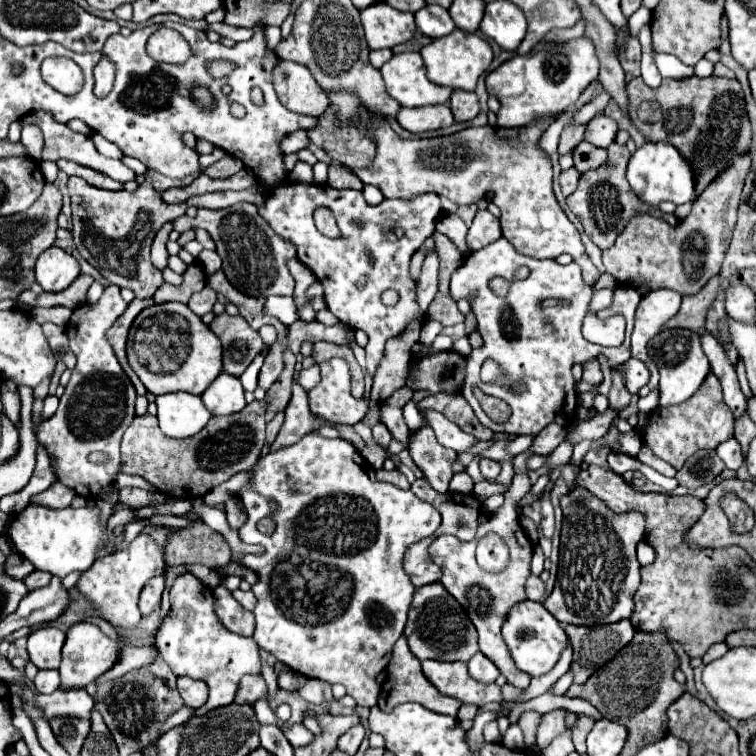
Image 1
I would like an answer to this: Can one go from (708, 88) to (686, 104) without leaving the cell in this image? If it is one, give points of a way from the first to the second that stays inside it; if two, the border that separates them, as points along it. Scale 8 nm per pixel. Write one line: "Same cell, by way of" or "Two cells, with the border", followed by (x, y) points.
Same cell, by way of (693, 93)

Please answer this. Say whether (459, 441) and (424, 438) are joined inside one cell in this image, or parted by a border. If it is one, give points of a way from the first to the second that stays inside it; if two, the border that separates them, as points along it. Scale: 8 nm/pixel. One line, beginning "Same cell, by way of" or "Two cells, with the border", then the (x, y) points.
Two cells, with the border (426, 426), (435, 432), (437, 441), (443, 447), (452, 449), (458, 454)

